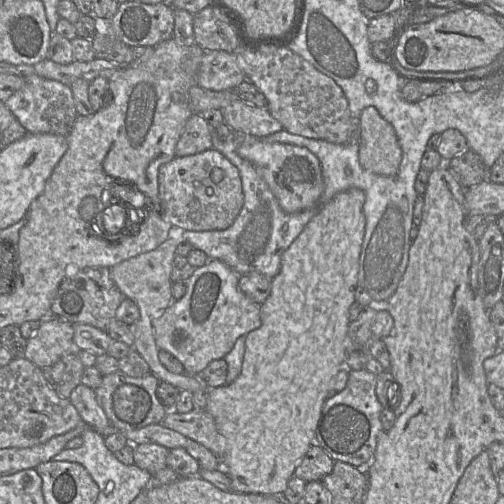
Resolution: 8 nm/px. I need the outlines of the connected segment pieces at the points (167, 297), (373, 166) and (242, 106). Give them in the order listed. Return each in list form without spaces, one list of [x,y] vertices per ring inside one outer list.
[[[172,228],[173,235],[169,236],[156,249],[137,255],[110,268],[110,277],[115,282],[119,290],[127,299],[134,301],[140,311],[139,319],[129,325],[133,335],[134,344],[132,349],[137,351],[148,363],[151,373],[156,375],[160,381],[165,381],[180,390],[196,392],[206,384],[195,375],[176,374],[169,371],[159,360],[159,347],[156,344],[152,327],[152,320],[159,317],[174,301],[172,294],[171,272],[174,268],[173,260],[176,255],[176,248],[179,244],[179,230]]]
[[[373,106],[364,108],[359,119],[359,161],[362,167],[378,175],[397,175],[402,149],[393,126]]]
[[[236,99],[223,107],[221,113],[225,124],[235,133],[266,137],[284,129],[268,109],[248,104],[241,99]]]

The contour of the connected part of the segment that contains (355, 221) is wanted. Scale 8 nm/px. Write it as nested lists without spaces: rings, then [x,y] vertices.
[[[351,188],[336,194],[315,209],[314,216],[307,223],[299,236],[283,252],[279,273],[272,278],[269,297],[261,304],[261,326],[245,336],[245,353],[239,376],[231,383],[209,389],[205,411],[215,420],[219,432],[227,440],[227,451],[220,459],[222,466],[227,467],[232,489],[237,493],[253,493],[269,496],[282,496],[295,469],[309,448],[315,443],[315,433],[322,407],[332,388],[332,381],[337,373],[345,367],[347,357],[347,339],[349,338],[349,308],[355,302],[355,290],[358,286],[359,258],[365,232],[363,205],[365,193],[359,188]]]

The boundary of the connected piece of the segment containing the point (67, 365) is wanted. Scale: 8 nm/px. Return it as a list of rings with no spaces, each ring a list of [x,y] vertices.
[[[72,351],[53,365],[41,369],[45,379],[57,395],[69,399],[73,389],[81,383],[84,368],[76,351]]]

